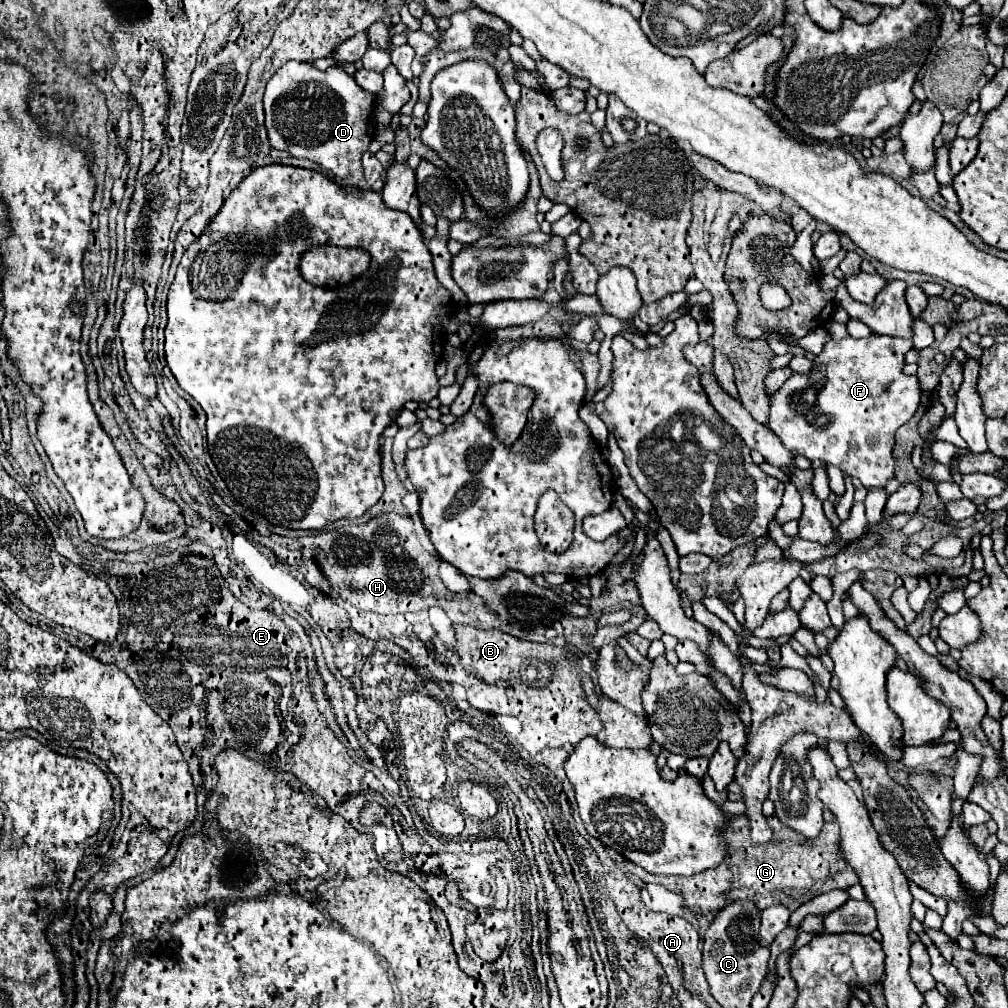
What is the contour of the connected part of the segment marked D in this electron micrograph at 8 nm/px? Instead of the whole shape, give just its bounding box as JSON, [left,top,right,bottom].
[264,62,376,186]

